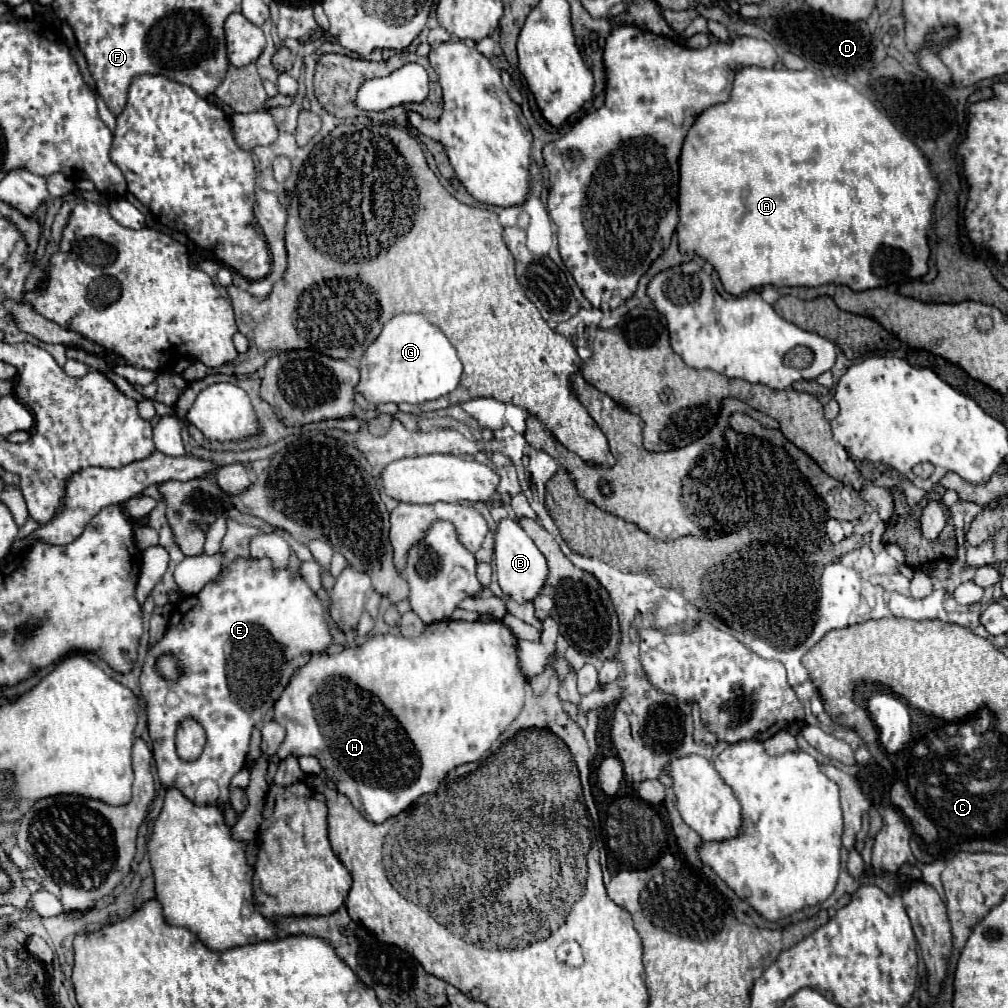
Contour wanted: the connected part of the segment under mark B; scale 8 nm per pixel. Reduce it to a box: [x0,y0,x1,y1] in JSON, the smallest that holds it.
[494,519,548,603]

